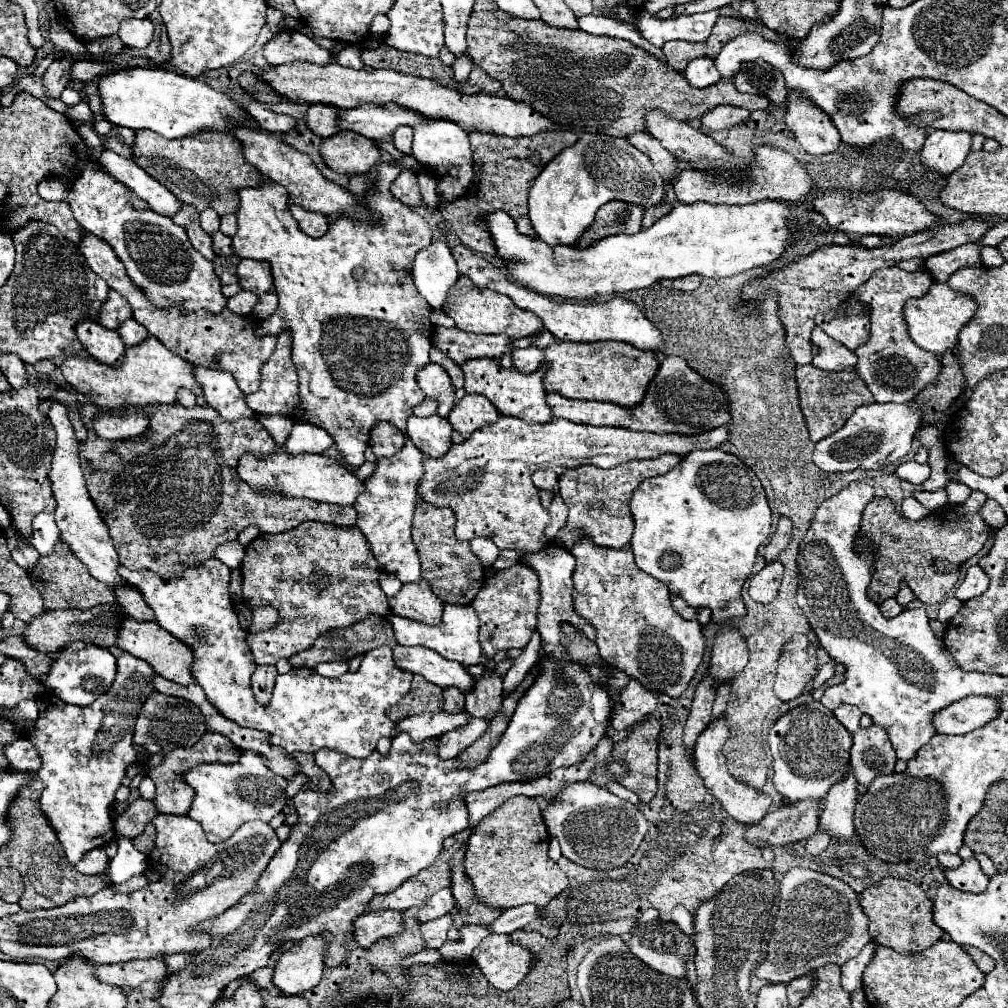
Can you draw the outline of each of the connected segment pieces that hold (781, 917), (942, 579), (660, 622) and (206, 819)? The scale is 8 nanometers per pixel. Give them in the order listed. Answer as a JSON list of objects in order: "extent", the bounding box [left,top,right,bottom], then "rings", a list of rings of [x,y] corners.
[{"extent":[753,867,869,983],"rings":[[[795,867],[779,881],[779,905],[773,933],[763,947],[765,959],[755,967],[753,975],[769,983],[789,983],[827,965],[827,961],[845,963],[869,941],[869,919],[859,905],[859,895],[841,879]]]},{"extent":[854,491,989,604],"rings":[[[973,491],[969,495],[969,499],[961,505],[945,505],[941,509],[935,509],[931,511],[923,521],[911,521],[911,519],[905,519],[893,505],[891,499],[887,497],[873,497],[871,503],[865,507],[863,511],[863,517],[861,517],[861,529],[859,529],[859,539],[863,541],[855,541],[854,549],[859,552],[862,551],[867,543],[871,543],[874,548],[876,561],[875,567],[873,567],[873,575],[871,583],[867,589],[868,597],[880,604],[888,598],[895,598],[897,591],[899,591],[899,585],[901,581],[905,581],[909,585],[909,589],[913,591],[915,598],[926,604],[941,603],[948,593],[948,598],[952,596],[952,589],[959,579],[959,569],[961,565],[977,555],[983,545],[987,543],[989,539],[989,525],[981,519],[979,515],[979,509],[983,507],[983,503],[987,501],[987,497],[979,491]]]},{"extent":[571,537,705,697],"rings":[[[583,537],[583,541],[571,547],[571,553],[577,559],[577,567],[573,571],[573,609],[583,615],[589,625],[593,625],[597,633],[595,643],[601,657],[617,665],[629,677],[639,679],[647,689],[665,693],[669,697],[679,697],[687,689],[695,669],[703,659],[705,637],[701,633],[699,621],[687,621],[671,607],[669,589],[635,565],[629,545],[623,549],[607,549]]]},{"extent":[183,749,287,843],"rings":[[[243,749],[239,761],[231,765],[223,765],[223,763],[195,765],[183,773],[183,781],[195,791],[189,817],[203,827],[211,843],[221,843],[229,839],[233,831],[247,821],[261,819],[269,823],[277,813],[281,813],[281,809],[287,803],[287,793],[285,793],[287,781],[275,775],[265,765],[263,757]]]}]

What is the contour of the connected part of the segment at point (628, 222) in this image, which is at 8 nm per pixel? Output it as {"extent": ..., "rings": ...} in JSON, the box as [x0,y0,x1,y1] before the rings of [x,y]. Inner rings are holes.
{"extent":[577,201,643,249],"rings":[[[611,201],[597,211],[593,225],[583,233],[577,247],[587,249],[601,237],[609,235],[619,235],[619,233],[635,235],[637,231],[641,231],[641,219],[643,219],[643,209],[639,205]]]}

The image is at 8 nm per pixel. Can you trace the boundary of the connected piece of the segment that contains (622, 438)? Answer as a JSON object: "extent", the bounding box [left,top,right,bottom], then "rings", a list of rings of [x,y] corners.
{"extent":[419,417,727,555],"rings":[[[499,417],[499,421],[475,431],[467,441],[451,445],[447,455],[425,459],[419,497],[435,507],[451,507],[455,511],[455,535],[459,541],[489,537],[499,549],[515,549],[519,555],[535,553],[549,541],[543,533],[549,523],[549,513],[542,506],[538,489],[531,480],[537,469],[553,469],[557,475],[563,475],[567,469],[585,463],[615,467],[625,461],[653,459],[665,453],[685,457],[695,449],[715,449],[727,439],[727,427],[687,437],[635,433],[623,427],[593,427],[567,419],[553,419],[547,425],[531,425],[517,417]]]}

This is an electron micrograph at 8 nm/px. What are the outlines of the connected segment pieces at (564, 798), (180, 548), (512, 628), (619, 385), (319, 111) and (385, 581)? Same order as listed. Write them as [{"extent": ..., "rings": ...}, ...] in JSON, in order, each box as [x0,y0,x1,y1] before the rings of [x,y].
[{"extent":[541,781,649,869],"rings":[[[591,781],[569,785],[549,801],[541,813],[549,835],[559,839],[563,857],[591,869],[615,869],[625,865],[641,845],[649,827],[645,815],[635,805]]]},{"extent":[75,401,357,579],"rings":[[[89,401],[75,403],[79,417],[89,429],[87,439],[81,443],[81,469],[85,473],[87,489],[93,503],[99,509],[107,509],[107,527],[111,525],[113,545],[119,551],[119,563],[129,569],[151,569],[159,573],[163,579],[171,579],[181,575],[187,567],[195,567],[213,557],[217,545],[225,541],[235,541],[237,535],[249,527],[257,525],[263,533],[283,533],[289,531],[303,521],[319,521],[333,523],[337,527],[353,527],[357,521],[357,513],[351,505],[331,505],[319,503],[311,499],[289,499],[277,495],[261,495],[247,487],[237,475],[237,461],[243,453],[253,453],[259,457],[267,457],[275,451],[275,441],[267,433],[267,429],[257,419],[223,419],[209,405],[195,405],[187,409],[179,403],[175,405],[157,405],[151,413],[151,437],[141,443],[129,441],[105,441],[93,433],[93,417],[97,413],[95,405]]]},{"extent":[471,563,539,659],"rings":[[[517,563],[509,569],[497,571],[489,577],[483,589],[477,593],[471,607],[477,611],[481,629],[479,629],[479,643],[483,655],[491,659],[499,651],[507,649],[523,649],[537,625],[537,607],[539,607],[539,579],[533,569],[523,563]]]},{"extent":[545,341,659,407],"rings":[[[557,341],[545,349],[545,361],[549,361],[549,371],[545,375],[547,393],[555,391],[567,399],[585,399],[585,401],[605,401],[621,407],[635,407],[643,401],[647,385],[655,377],[659,369],[659,361],[655,353],[647,353],[643,349],[635,349],[633,345],[621,341],[599,341],[599,343],[569,343]]]},{"extent":[305,105,339,139],"rings":[[[311,105],[305,113],[305,121],[307,121],[307,127],[321,139],[325,137],[331,137],[339,131],[337,127],[337,113],[339,109],[337,107],[329,107],[329,105]]]},{"extent":[379,573,401,597],"rings":[[[379,573],[379,585],[381,585],[381,589],[385,591],[385,595],[387,597],[393,597],[393,595],[397,595],[399,593],[399,589],[401,589],[401,581],[397,579],[397,577],[391,577],[389,573]]]}]

